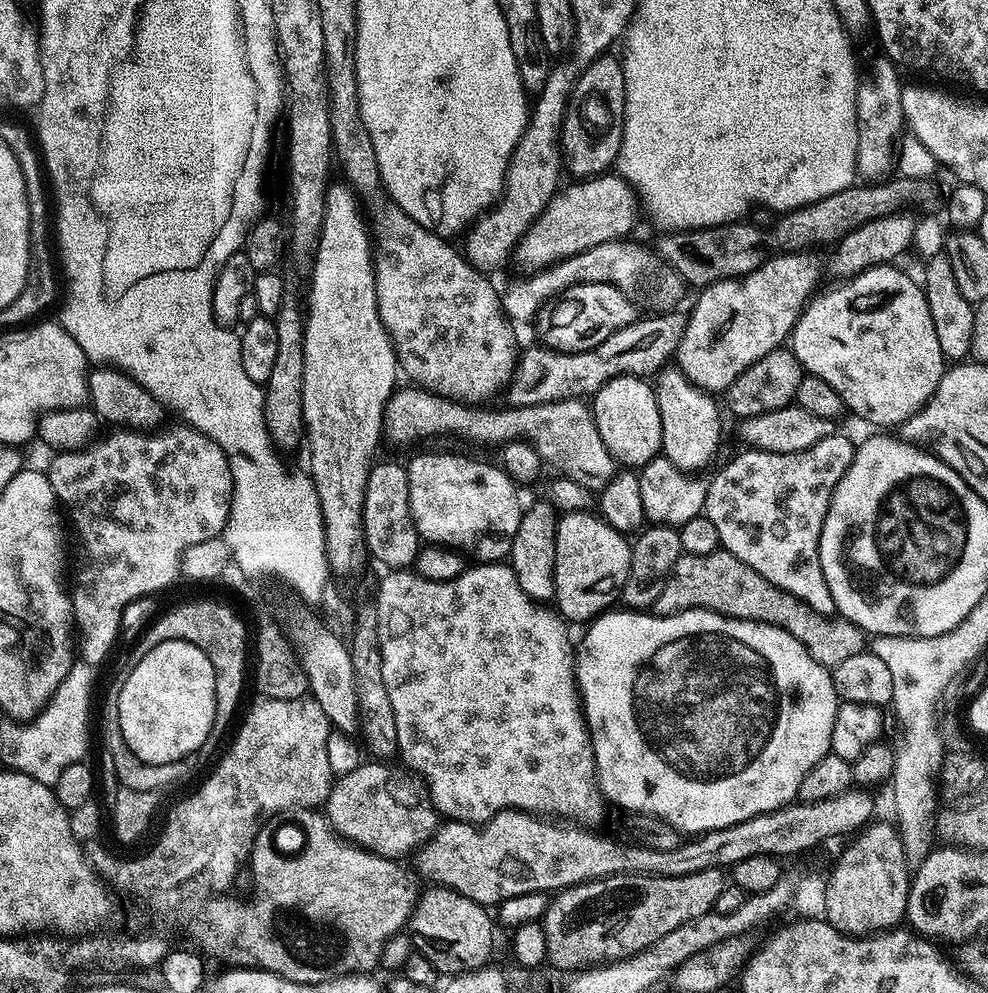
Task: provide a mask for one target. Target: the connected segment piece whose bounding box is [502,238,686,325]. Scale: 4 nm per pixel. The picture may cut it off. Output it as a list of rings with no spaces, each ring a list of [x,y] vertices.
[[[632,238],[611,240],[610,242],[602,242],[598,246],[590,246],[590,250],[582,250],[570,258],[560,260],[556,264],[550,264],[547,268],[533,271],[525,276],[528,276],[525,280],[514,281],[508,289],[503,289],[502,292],[504,313],[508,315],[509,320],[517,325],[524,324],[527,320],[528,323],[535,321],[546,302],[551,301],[557,294],[566,291],[575,284],[613,284],[615,288],[622,290],[622,294],[626,294],[630,303],[635,304],[637,309],[644,311],[645,308],[645,313],[648,314],[663,314],[679,309],[681,307],[680,299],[683,298],[684,291],[686,291],[683,278],[660,256],[655,247],[647,248],[644,244],[635,244]]]

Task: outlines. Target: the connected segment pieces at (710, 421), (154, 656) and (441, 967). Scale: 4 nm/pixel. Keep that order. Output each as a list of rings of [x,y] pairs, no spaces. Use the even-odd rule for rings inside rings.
[[[665,366],[654,377],[656,401],[662,418],[662,455],[674,466],[678,466],[686,473],[699,473],[699,468],[704,468],[716,456],[720,448],[720,408],[715,404],[713,397],[697,384],[691,384],[682,374],[682,370],[675,366]]]
[[[184,640],[164,641],[150,654],[140,656],[118,695],[118,722],[122,726],[122,738],[144,764],[175,764],[191,752],[199,753],[202,742],[206,742],[206,734],[210,734],[215,713],[214,666],[210,666],[210,658],[206,658],[197,645]]]
[[[443,886],[429,887],[429,892],[421,891],[408,917],[407,927],[411,932],[411,947],[421,952],[430,962],[434,962],[437,973],[448,972],[449,977],[459,976],[462,972],[475,972],[477,968],[483,968],[489,963],[492,956],[492,924],[493,917],[485,905],[474,902],[462,894],[458,894],[452,888]]]

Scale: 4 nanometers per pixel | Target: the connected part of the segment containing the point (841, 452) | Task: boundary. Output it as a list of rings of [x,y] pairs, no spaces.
[[[839,434],[822,438],[822,442],[814,442],[812,448],[794,454],[740,450],[729,464],[724,464],[717,470],[713,480],[707,481],[708,493],[703,515],[708,516],[710,522],[714,522],[718,529],[721,549],[746,562],[750,570],[758,570],[758,574],[762,574],[766,582],[774,582],[774,586],[794,594],[799,600],[824,615],[835,613],[836,607],[834,598],[830,598],[830,586],[826,586],[826,578],[822,574],[822,522],[826,522],[834,486],[838,486],[842,474],[846,474],[856,450],[854,440],[852,444],[850,437]]]

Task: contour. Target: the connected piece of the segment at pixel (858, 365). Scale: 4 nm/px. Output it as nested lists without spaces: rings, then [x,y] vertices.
[[[880,264],[877,268],[867,268],[865,272],[859,272],[858,275],[851,277],[847,282],[841,283],[844,285],[837,292],[828,292],[825,296],[820,297],[817,295],[801,312],[800,320],[792,329],[790,337],[791,350],[798,358],[800,365],[804,367],[807,375],[822,378],[822,382],[830,382],[830,386],[834,386],[834,390],[838,390],[844,407],[849,413],[853,412],[854,415],[861,416],[868,424],[881,424],[884,427],[881,429],[884,430],[891,429],[888,428],[891,424],[893,426],[904,424],[915,412],[927,406],[928,401],[938,390],[938,382],[943,378],[946,371],[946,359],[934,332],[934,321],[930,316],[930,307],[927,305],[923,287],[917,281],[915,284],[902,269],[896,267],[900,266]]]

